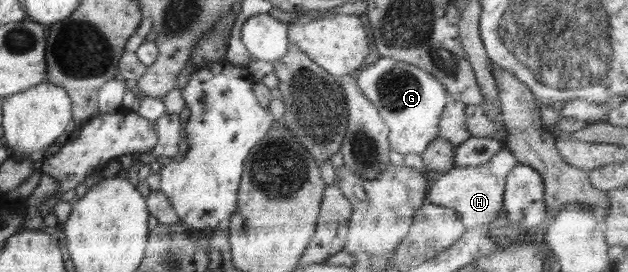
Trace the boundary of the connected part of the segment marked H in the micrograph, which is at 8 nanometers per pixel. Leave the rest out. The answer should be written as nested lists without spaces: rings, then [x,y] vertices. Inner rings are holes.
[[[505,147],[481,166],[455,166],[445,174],[432,177],[423,202],[425,205],[439,205],[456,210],[467,229],[485,224],[496,229],[495,220],[504,212],[502,206],[507,176],[517,165],[515,155]]]

